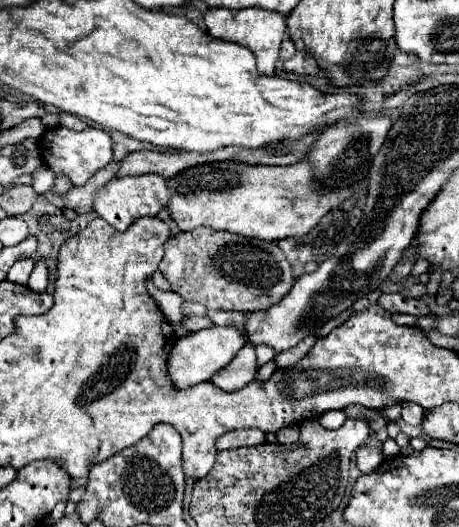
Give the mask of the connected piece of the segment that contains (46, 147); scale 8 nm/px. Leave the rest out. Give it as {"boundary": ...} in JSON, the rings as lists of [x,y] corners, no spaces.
{"boundary":[[[54,127],[40,137],[38,149],[40,149],[44,163],[54,171],[54,175],[66,175],[76,187],[84,185],[100,167],[104,167],[112,161],[110,135],[104,129],[94,129],[94,127],[88,127],[84,131]]]}

